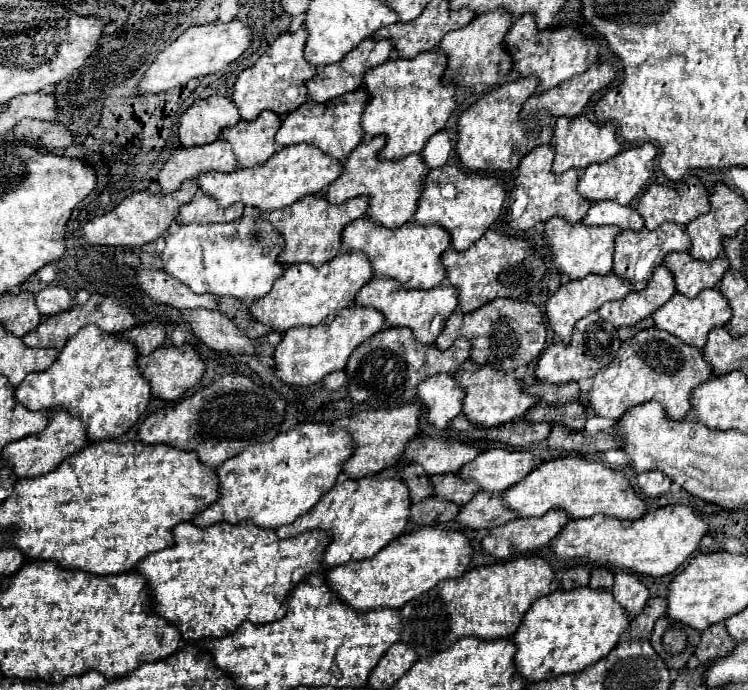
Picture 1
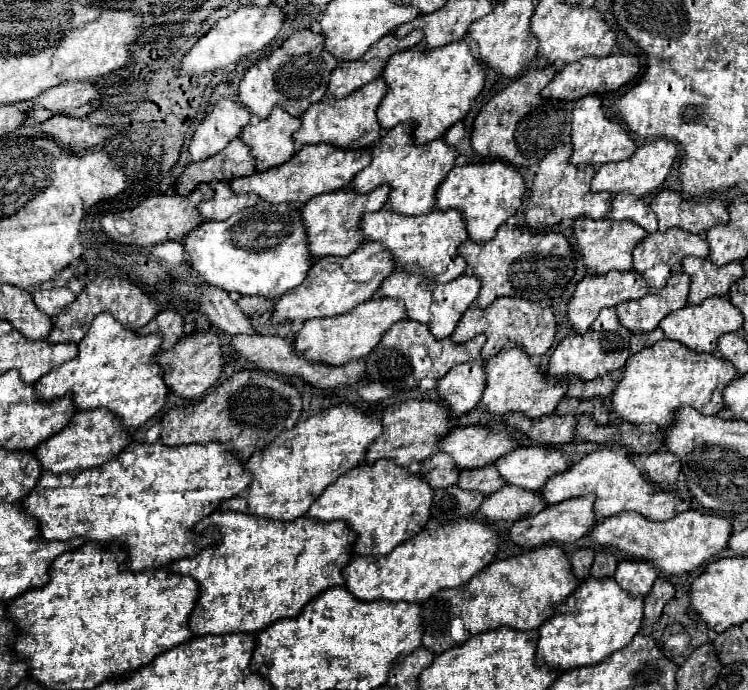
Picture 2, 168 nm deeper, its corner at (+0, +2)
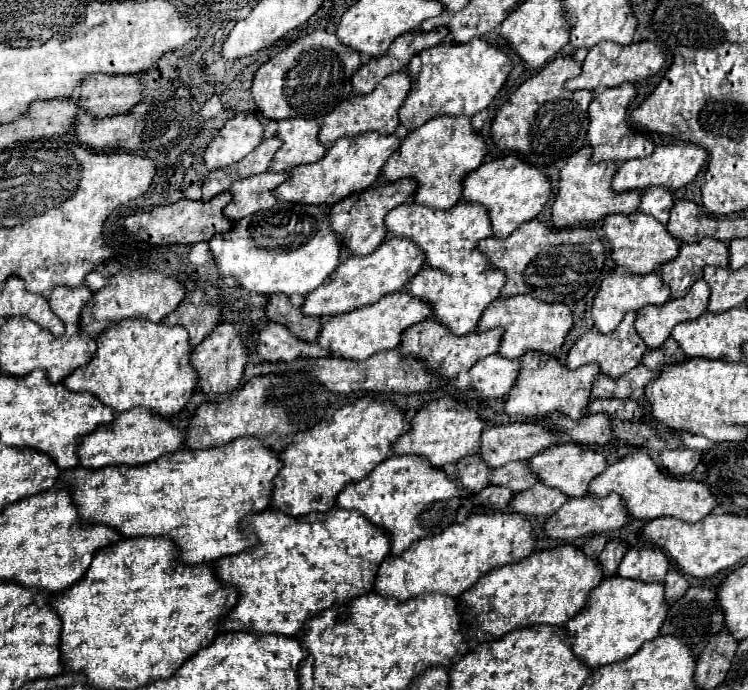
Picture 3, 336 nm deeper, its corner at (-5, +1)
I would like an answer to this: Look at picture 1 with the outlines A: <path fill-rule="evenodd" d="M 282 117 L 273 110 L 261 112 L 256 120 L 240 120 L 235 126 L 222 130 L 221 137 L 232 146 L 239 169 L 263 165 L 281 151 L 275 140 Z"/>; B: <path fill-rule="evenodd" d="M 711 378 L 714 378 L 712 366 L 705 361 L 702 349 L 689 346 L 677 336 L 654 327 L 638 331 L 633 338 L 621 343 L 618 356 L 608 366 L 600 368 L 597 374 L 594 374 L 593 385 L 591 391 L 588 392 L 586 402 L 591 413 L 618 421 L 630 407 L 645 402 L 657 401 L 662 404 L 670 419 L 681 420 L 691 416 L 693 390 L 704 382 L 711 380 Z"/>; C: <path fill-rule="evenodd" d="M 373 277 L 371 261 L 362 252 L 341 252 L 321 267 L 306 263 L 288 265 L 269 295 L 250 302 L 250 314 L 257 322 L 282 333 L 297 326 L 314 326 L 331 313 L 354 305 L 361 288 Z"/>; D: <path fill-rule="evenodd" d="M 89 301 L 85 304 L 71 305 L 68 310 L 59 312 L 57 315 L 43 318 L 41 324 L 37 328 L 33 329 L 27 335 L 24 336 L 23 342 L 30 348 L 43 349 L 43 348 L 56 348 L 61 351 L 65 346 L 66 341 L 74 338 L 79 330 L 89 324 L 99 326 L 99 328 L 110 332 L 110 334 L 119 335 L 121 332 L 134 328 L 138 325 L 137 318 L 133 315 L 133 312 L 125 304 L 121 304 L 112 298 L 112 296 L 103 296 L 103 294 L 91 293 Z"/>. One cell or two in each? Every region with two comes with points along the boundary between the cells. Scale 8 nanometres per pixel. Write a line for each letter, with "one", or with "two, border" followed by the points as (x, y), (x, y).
A: one
B: one
C: one
D: one

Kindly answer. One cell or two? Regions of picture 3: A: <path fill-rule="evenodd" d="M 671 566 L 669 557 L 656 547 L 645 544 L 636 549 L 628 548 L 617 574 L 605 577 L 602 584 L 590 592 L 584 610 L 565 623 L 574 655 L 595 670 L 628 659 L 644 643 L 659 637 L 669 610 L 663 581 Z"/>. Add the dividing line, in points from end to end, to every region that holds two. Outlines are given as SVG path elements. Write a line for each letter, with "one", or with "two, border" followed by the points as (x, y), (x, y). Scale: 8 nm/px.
A: two, border (617, 574), (625, 578), (644, 580), (646, 582), (662, 582)

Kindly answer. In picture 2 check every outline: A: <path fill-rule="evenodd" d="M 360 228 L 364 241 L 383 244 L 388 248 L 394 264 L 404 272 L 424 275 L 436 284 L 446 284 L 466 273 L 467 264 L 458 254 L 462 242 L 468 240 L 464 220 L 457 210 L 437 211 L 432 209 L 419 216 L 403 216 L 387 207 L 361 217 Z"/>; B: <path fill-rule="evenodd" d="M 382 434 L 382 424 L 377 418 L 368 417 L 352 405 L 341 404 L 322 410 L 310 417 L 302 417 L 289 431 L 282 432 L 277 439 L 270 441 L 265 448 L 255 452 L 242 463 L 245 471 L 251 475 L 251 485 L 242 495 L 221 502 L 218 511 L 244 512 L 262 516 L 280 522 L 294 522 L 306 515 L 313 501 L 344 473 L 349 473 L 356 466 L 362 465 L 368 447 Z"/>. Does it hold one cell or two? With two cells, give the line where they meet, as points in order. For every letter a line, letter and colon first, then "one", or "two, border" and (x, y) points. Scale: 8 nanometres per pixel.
A: one
B: one

